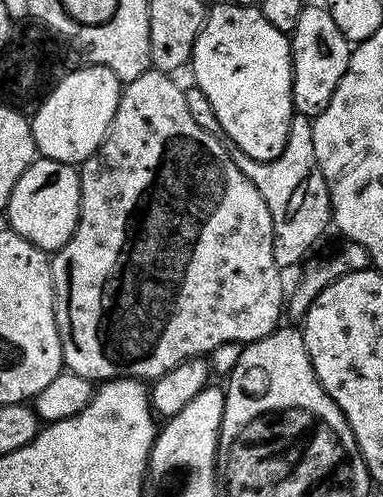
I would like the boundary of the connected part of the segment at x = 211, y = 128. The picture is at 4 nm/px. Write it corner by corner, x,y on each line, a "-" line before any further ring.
196,88
185,90
187,108
191,108
191,116
195,116
195,124
211,136
221,139
223,148
231,160
245,173
246,178
259,188
263,200
267,200
267,208
271,212
273,221
273,251
275,252
275,264
282,268
293,266
317,241
321,233
331,226
331,207
329,205
329,189
325,183
323,172
315,160
315,140
313,139
313,123
304,118
302,114
294,113
293,123
289,126
287,144
281,155
270,162
251,160
235,140
225,137
223,128
211,108
207,104
207,96

